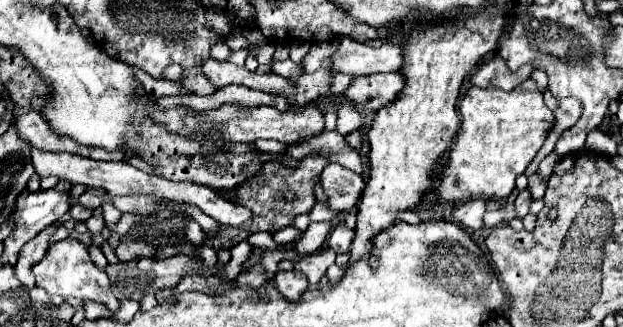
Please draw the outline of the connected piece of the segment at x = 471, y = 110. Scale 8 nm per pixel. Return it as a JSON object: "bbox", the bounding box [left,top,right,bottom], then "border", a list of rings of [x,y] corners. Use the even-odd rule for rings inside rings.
{"bbox":[436,79,556,203],"border":[[[526,79],[510,93],[498,87],[470,87],[460,103],[462,125],[448,157],[446,173],[436,185],[442,203],[464,203],[470,199],[502,199],[514,189],[514,181],[534,159],[556,125],[534,79]]]}

